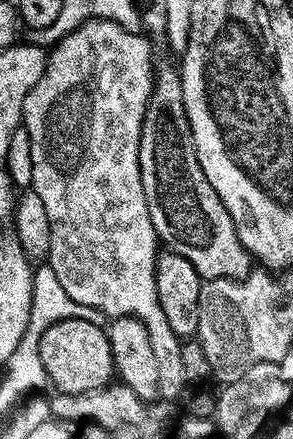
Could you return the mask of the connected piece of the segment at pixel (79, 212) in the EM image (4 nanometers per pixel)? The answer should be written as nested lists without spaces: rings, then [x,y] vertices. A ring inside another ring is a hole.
[[[90,18],[75,30],[71,30],[65,36],[61,37],[59,42],[54,43],[48,49],[43,78],[39,78],[39,82],[35,82],[31,86],[31,90],[21,107],[21,119],[23,126],[30,135],[31,189],[37,192],[40,199],[42,199],[50,223],[51,244],[47,257],[47,266],[51,270],[55,270],[55,278],[59,278],[59,286],[63,286],[63,290],[67,290],[70,298],[77,304],[81,304],[85,309],[93,311],[94,308],[95,311],[109,316],[108,318],[133,316],[136,320],[142,320],[149,334],[149,341],[151,342],[153,353],[159,366],[159,374],[161,375],[160,391],[163,393],[164,399],[176,401],[178,399],[177,395],[184,390],[185,384],[187,385],[185,367],[183,366],[183,354],[181,353],[183,340],[182,337],[175,334],[175,330],[171,330],[171,326],[167,326],[167,317],[164,316],[163,310],[159,306],[159,298],[155,290],[159,241],[155,226],[151,222],[151,214],[147,210],[147,198],[143,194],[139,160],[141,127],[145,121],[145,111],[149,105],[149,99],[153,93],[155,83],[153,48],[139,33],[133,31],[137,30],[124,24],[117,24],[114,20]]]

